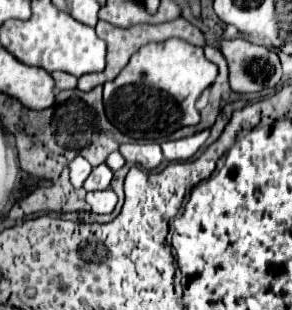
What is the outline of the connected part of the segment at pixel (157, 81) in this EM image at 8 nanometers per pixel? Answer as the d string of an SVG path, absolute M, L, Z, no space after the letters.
M165 40L157 44L147 44L137 54L131 56L129 64L121 70L121 74L103 86L103 102L107 118L115 128L127 134L133 140L159 140L183 126L199 124L199 112L195 108L197 98L205 88L215 82L217 66L203 56L203 50L185 42L185 40Z

